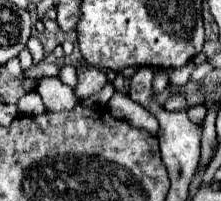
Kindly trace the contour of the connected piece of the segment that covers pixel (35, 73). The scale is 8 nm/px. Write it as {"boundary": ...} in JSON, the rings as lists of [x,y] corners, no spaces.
{"boundary":[[[40,62],[39,64],[32,64],[23,75],[25,78],[40,78],[44,76],[56,77],[59,70],[60,67],[56,64]]]}

